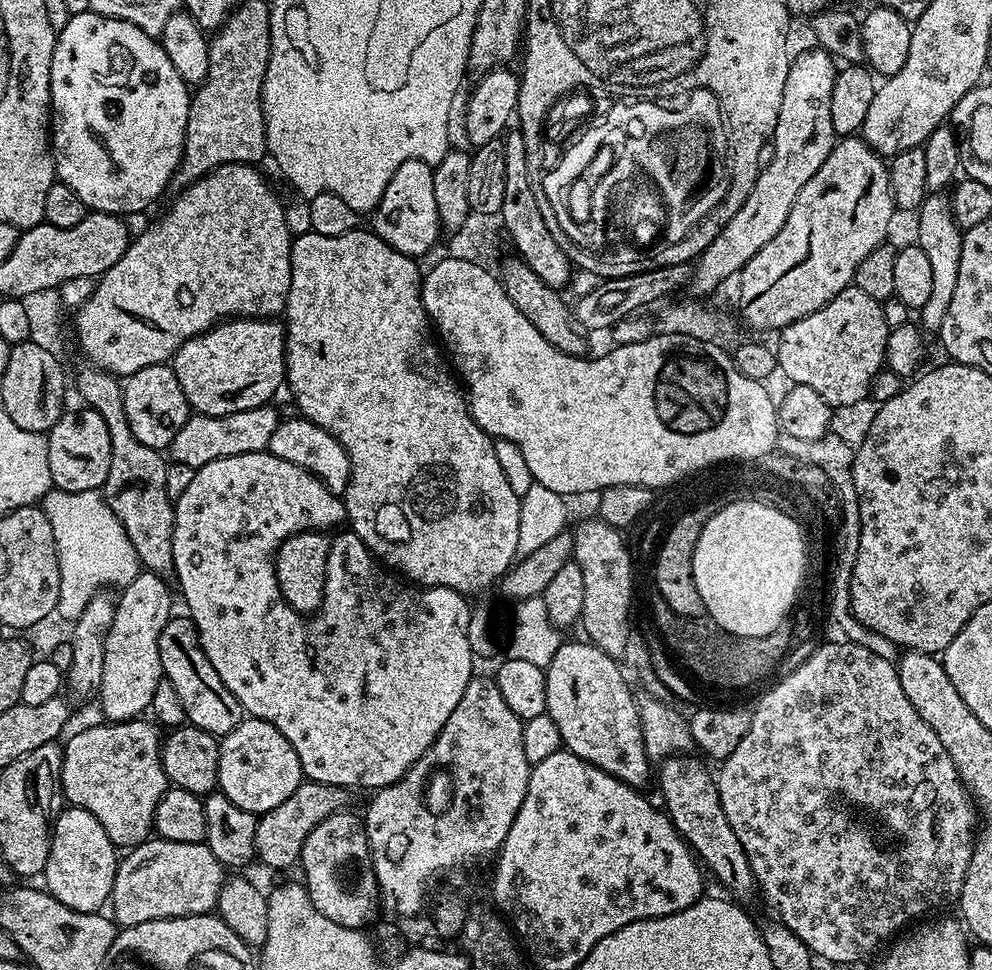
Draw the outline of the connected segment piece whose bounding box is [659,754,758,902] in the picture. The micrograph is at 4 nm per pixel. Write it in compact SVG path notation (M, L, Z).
M677 754L659 765L660 792L664 795L665 804L663 807L672 825L680 832L680 837L688 843L710 876L712 871L713 878L729 892L725 893L733 901L745 902L758 892L754 870L750 870L746 850L742 850L742 842L738 842L726 819L726 810L722 810L720 791L716 789L713 773L708 773L709 765L703 759L695 760L694 757L692 754Z

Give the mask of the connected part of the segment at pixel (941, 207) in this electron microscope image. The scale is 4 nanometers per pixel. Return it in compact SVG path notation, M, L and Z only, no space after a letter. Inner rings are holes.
M936 190L925 196L918 209L920 221L916 224L915 243L926 253L932 268L932 292L928 296L926 306L918 310L918 324L925 333L939 333L942 322L946 319L946 309L950 306L954 289L958 283L958 264L962 262L962 242L964 232L952 213L951 199L943 191Z

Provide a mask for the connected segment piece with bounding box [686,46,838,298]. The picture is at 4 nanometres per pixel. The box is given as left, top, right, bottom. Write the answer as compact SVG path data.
M819 46L791 57L786 90L782 90L782 106L778 109L778 126L770 141L772 160L761 167L754 190L750 190L746 202L742 202L742 210L726 222L722 234L696 257L692 278L686 285L687 291L696 295L693 297L704 298L707 292L715 293L722 282L744 269L746 262L782 230L790 215L790 206L794 206L794 198L798 198L798 190L802 190L802 186L818 174L818 166L826 162L836 136L830 122L830 94L834 94L837 71L837 61Z

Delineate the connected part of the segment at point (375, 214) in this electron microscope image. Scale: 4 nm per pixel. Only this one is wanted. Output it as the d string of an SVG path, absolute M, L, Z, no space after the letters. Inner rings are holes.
M407 160L394 170L394 178L386 186L378 206L370 213L371 231L376 233L394 250L413 258L421 258L436 244L436 239L442 236L438 205L434 203L433 165L421 160Z

